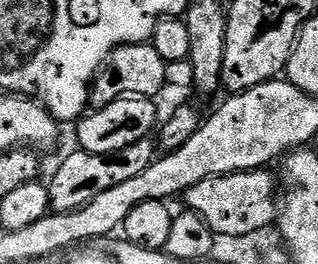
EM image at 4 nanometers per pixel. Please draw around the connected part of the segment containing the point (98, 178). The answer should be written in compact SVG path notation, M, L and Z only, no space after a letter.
M151 136L143 137L138 143L130 143L117 153L94 155L83 151L75 151L56 169L52 182L47 182L51 212L69 213L94 199L94 195L102 195L102 191L110 191L110 187L118 187L118 183L126 183L126 179L134 179L134 175L142 175L146 167L156 160L158 145Z

